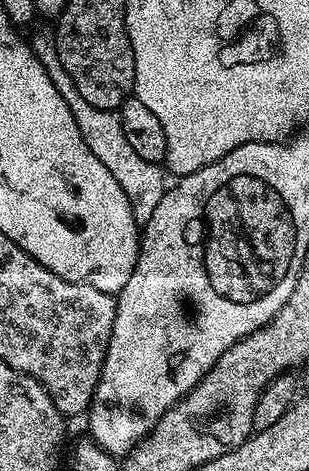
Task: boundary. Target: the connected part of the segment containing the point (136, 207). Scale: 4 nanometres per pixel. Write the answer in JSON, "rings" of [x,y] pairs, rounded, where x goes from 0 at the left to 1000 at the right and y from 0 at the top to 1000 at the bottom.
{"rings":[[[159,55],[136,57],[126,66],[91,74],[91,89],[110,117],[129,130],[129,138],[142,138],[155,163],[168,163],[194,206],[207,206],[220,231],[233,231],[233,248],[246,248],[259,291],[272,291],[285,316],[298,316],[298,325],[311,325],[311,333],[324,333],[324,342],[343,352],[350,367],[362,367],[362,376],[375,376],[388,401],[401,401],[401,418],[414,418],[414,427],[427,435],[427,452],[440,461],[440,469],[453,478],[469,478],[492,463],[505,435],[518,435],[518,418],[531,418],[544,395],[540,365],[515,348],[466,342],[466,333],[440,327],[414,291],[401,291],[401,274],[388,265],[388,248],[379,240],[311,231],[311,223],[298,223],[272,206],[259,206],[246,180],[233,180],[233,163],[220,163],[207,138],[194,138],[194,113],[181,113],[181,79]]]}

